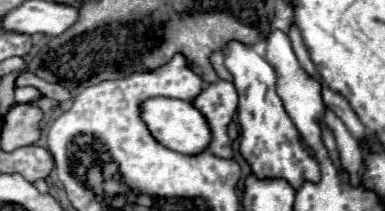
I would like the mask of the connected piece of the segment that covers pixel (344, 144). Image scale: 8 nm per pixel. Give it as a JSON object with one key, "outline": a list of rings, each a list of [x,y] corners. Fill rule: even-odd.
{"outline":[[[329,109],[325,113],[325,123],[333,131],[333,137],[337,141],[339,153],[341,153],[341,161],[347,161],[347,165],[351,165],[351,169],[359,169],[359,165],[363,161],[363,151],[359,147],[359,141],[347,131],[347,127],[341,123],[341,119]]]}

